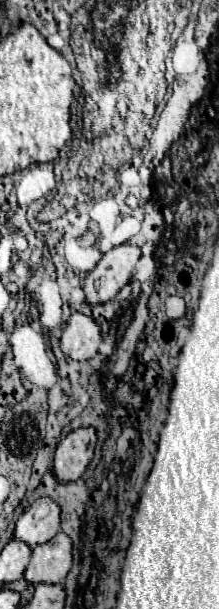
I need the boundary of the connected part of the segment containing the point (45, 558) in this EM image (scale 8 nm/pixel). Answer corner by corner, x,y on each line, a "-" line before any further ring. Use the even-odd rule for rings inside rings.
61,531
51,541
37,545
31,551
31,561
23,579
31,585
39,583
63,583
71,569
71,539

